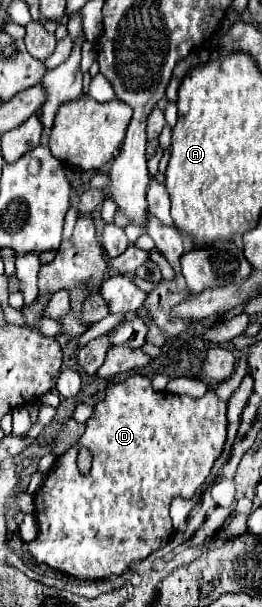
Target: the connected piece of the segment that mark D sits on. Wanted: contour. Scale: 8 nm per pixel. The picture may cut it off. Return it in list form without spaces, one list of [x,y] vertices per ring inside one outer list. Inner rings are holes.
[[[140,374],[112,384],[106,390],[106,398],[96,404],[92,418],[86,422],[86,432],[80,442],[56,458],[34,496],[38,536],[28,544],[30,554],[38,562],[82,580],[120,576],[132,562],[144,560],[154,550],[168,544],[174,534],[172,520],[168,518],[172,498],[194,496],[196,488],[204,484],[212,464],[220,456],[224,440],[226,402],[218,400],[212,390],[208,390],[202,398],[156,392],[152,382]],[[80,448],[92,452],[92,470],[88,474],[82,474],[76,466]]]

